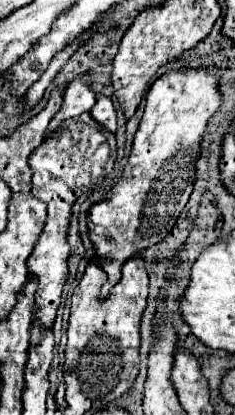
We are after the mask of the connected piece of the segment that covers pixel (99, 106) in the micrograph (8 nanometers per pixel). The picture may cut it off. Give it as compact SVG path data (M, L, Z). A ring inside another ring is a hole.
M98 93L98 97L96 97L96 105L90 109L90 115L98 121L98 123L102 123L108 131L116 131L116 127L118 127L118 123L116 123L116 109L114 109L114 105L112 105L112 99L108 99L106 95L102 95L102 93Z

